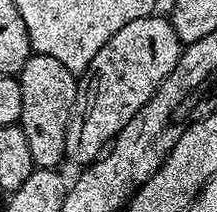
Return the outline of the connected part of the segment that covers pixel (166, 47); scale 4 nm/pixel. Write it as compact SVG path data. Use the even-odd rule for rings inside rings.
M156 17L135 18L130 20L130 24L118 28L118 32L114 32L114 36L110 36L110 40L106 40L106 44L98 48L94 60L90 60L90 64L79 75L76 103L68 121L64 141L64 157L69 163L77 162L77 167L83 168L101 157L116 134L122 132L126 124L130 124L130 120L146 104L146 100L154 96L164 77L178 64L182 43L178 40L171 21L167 17Z

